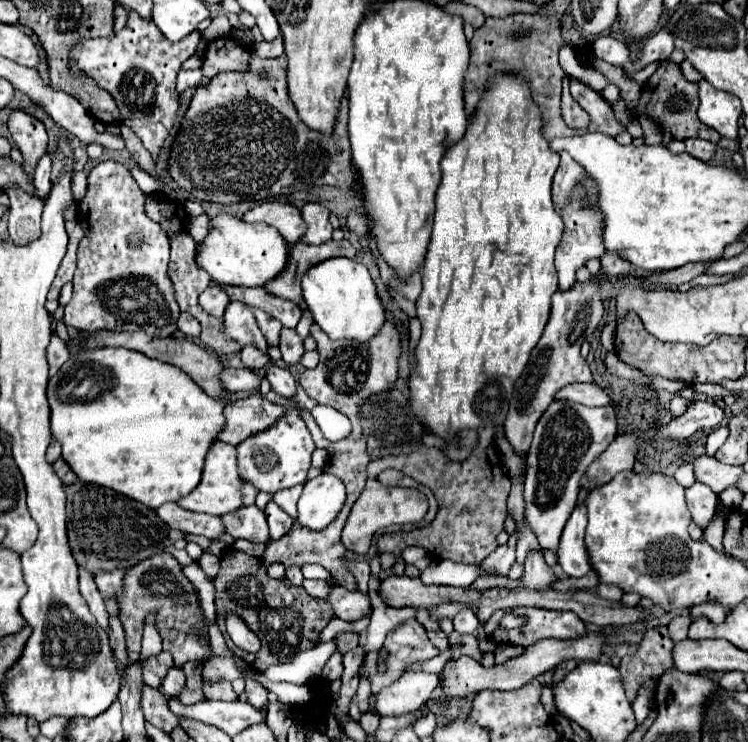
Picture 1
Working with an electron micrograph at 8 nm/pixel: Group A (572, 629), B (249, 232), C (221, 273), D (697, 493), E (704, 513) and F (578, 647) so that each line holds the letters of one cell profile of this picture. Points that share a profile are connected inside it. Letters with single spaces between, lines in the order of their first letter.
A
B C
D E
F

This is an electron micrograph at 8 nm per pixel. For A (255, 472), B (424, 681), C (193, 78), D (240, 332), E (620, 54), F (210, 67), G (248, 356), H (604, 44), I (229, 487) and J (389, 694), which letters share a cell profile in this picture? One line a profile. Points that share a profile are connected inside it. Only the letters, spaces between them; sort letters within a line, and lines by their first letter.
A
B J
C
D
E H
F
G
I

